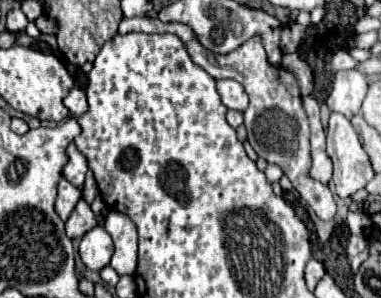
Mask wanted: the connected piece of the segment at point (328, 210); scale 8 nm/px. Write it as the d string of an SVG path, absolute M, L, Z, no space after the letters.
M124 18L118 28L120 34L128 32L148 32L148 34L176 34L182 38L182 42L188 48L190 58L204 68L212 78L232 78L240 82L250 96L250 106L244 110L244 126L248 130L248 140L258 156L262 156L266 162L276 164L284 170L284 174L290 178L294 188L300 192L300 196L310 204L310 208L316 212L322 220L332 220L336 214L336 200L330 188L322 182L310 180L310 130L308 130L308 118L302 108L300 90L296 84L296 78L282 68L270 66L266 60L266 52L262 48L262 42L258 38L250 38L242 48L230 52L228 56L210 56L198 40L194 40L194 32L186 28L184 24L162 24L158 18Z

